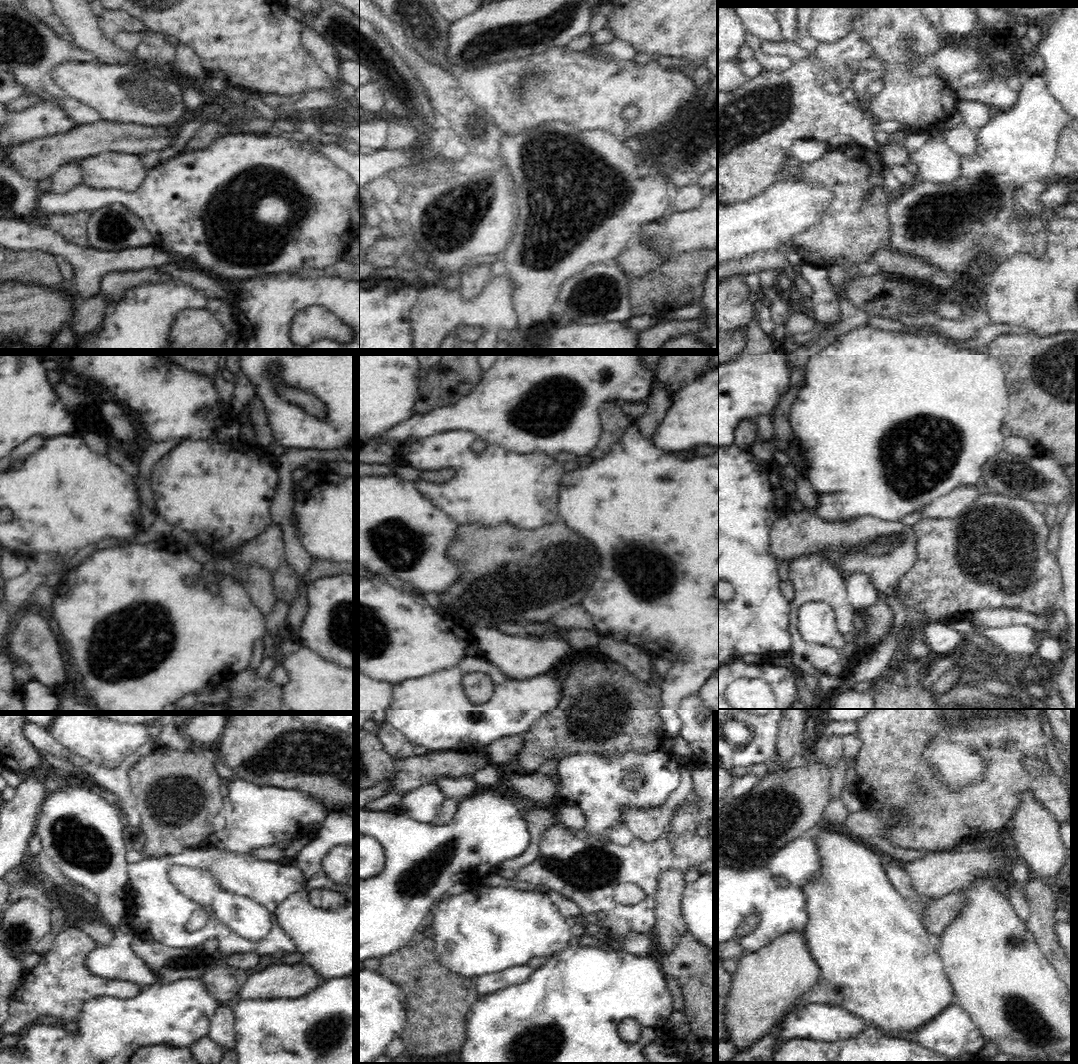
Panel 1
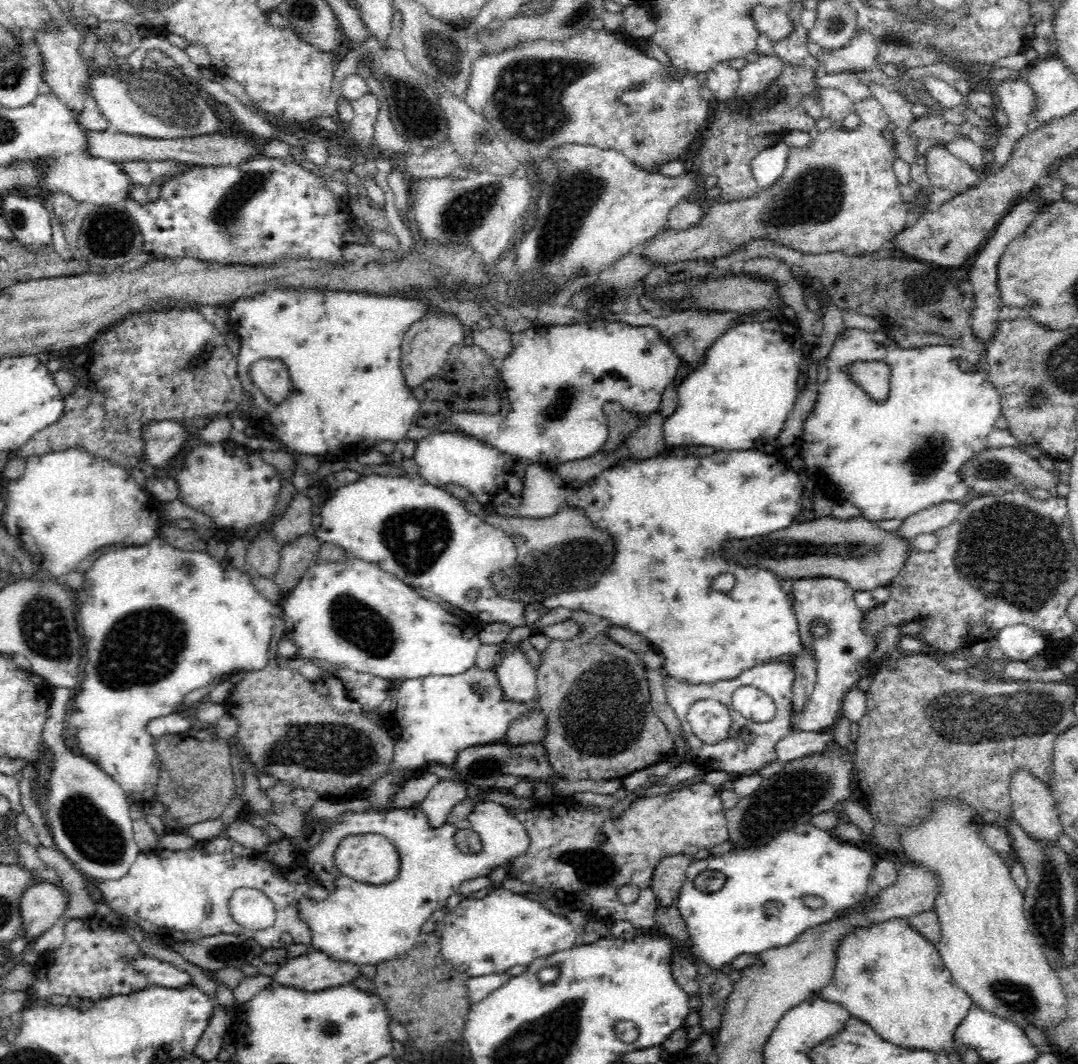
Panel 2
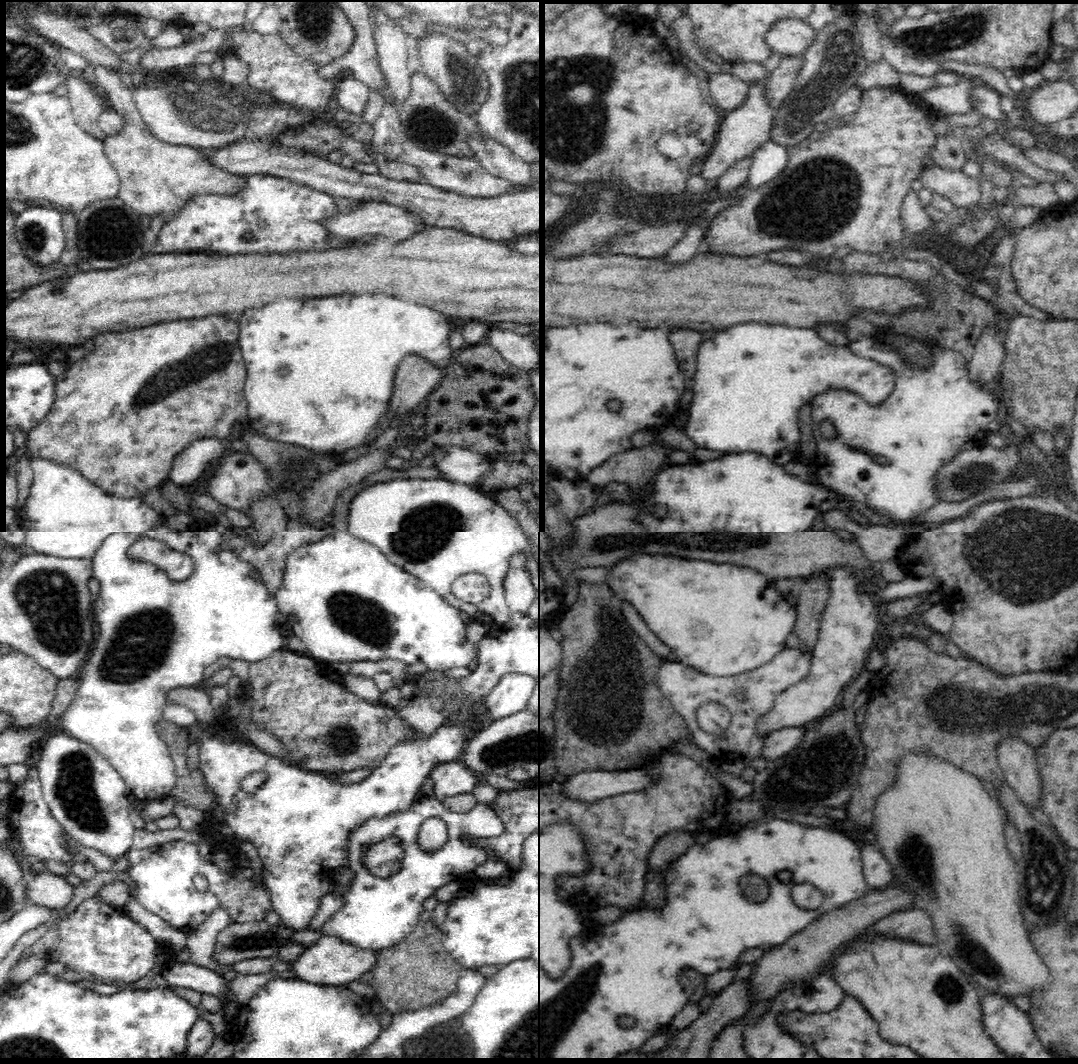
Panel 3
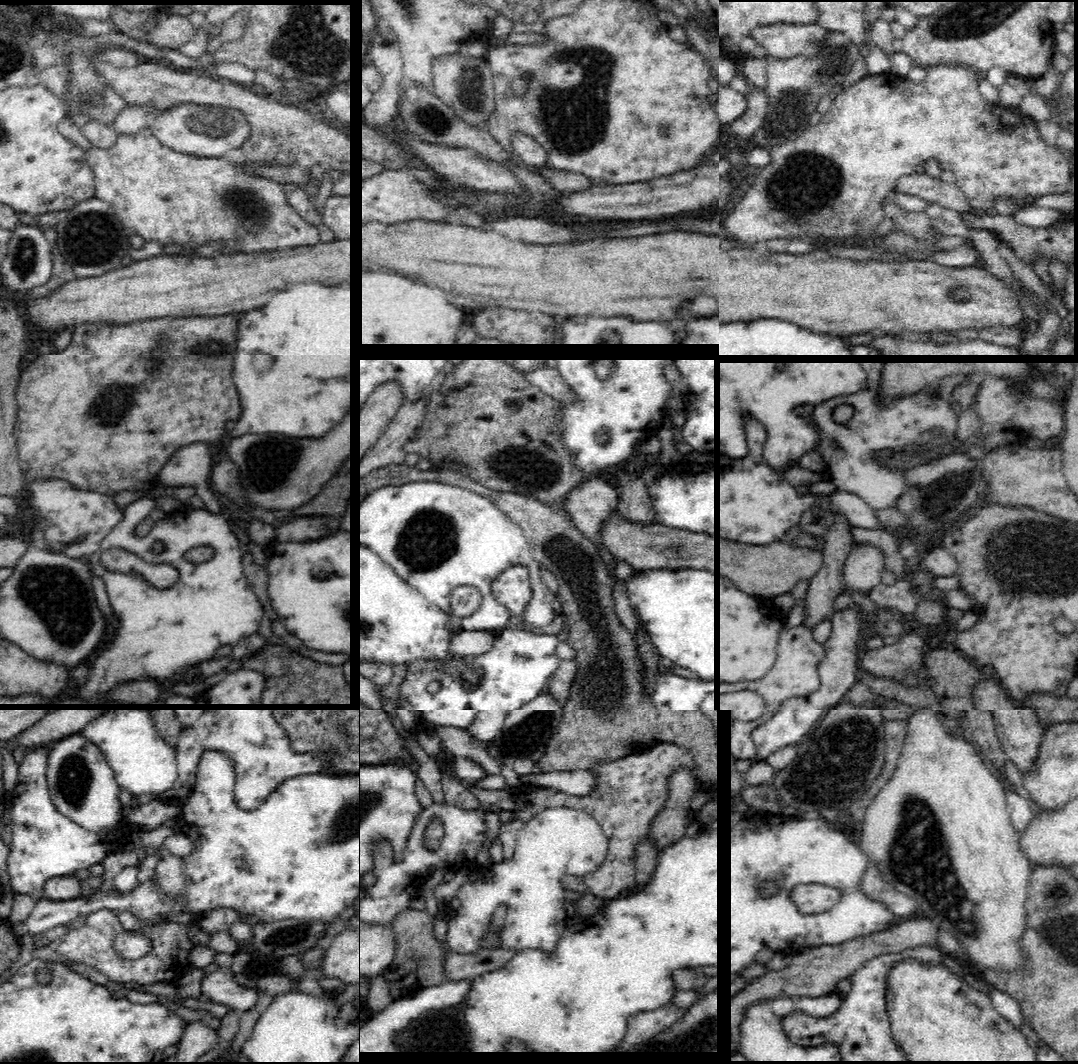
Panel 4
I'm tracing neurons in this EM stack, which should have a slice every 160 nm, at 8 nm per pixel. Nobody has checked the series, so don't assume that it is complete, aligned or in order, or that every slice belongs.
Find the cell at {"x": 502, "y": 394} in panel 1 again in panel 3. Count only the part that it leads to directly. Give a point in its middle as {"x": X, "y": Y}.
{"x": 581, "y": 367}

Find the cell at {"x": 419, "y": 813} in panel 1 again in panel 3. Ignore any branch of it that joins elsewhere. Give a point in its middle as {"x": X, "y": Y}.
{"x": 452, "y": 779}

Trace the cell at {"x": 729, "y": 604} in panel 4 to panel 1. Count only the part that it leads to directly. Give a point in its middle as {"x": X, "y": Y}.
{"x": 667, "y": 532}

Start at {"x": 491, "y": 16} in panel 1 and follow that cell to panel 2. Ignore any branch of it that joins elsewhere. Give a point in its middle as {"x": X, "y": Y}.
{"x": 574, "y": 8}

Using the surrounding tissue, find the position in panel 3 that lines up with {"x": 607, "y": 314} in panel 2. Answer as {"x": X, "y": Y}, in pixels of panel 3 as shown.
{"x": 613, "y": 318}

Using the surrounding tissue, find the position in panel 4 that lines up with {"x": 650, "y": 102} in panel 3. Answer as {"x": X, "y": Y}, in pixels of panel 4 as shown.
{"x": 646, "y": 87}

